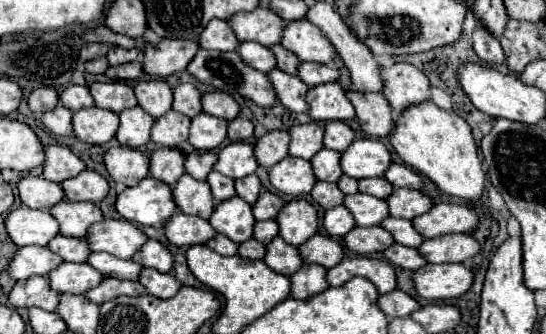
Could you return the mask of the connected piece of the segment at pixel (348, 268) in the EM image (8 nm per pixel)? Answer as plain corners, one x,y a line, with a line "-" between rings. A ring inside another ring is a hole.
345,257
333,269
327,269
329,285
343,285
351,277
365,277
369,279
379,293
389,293
397,287
395,269
383,261
373,257

